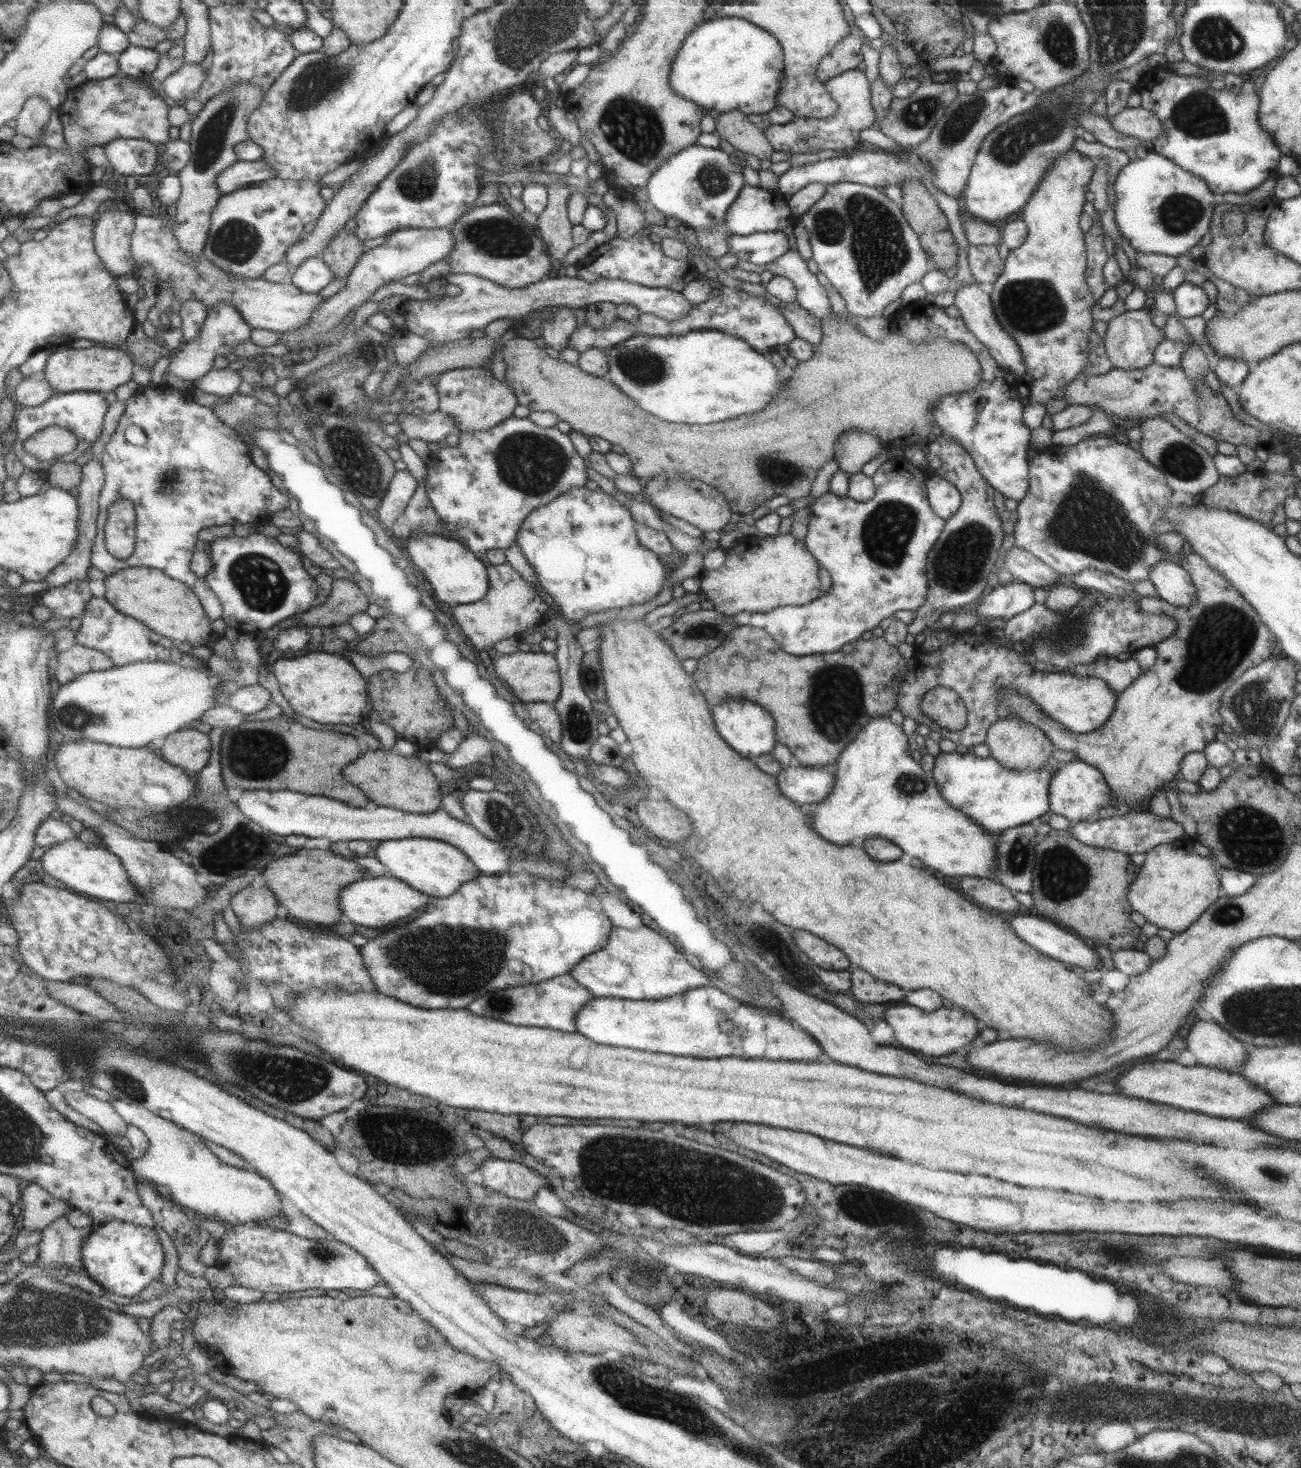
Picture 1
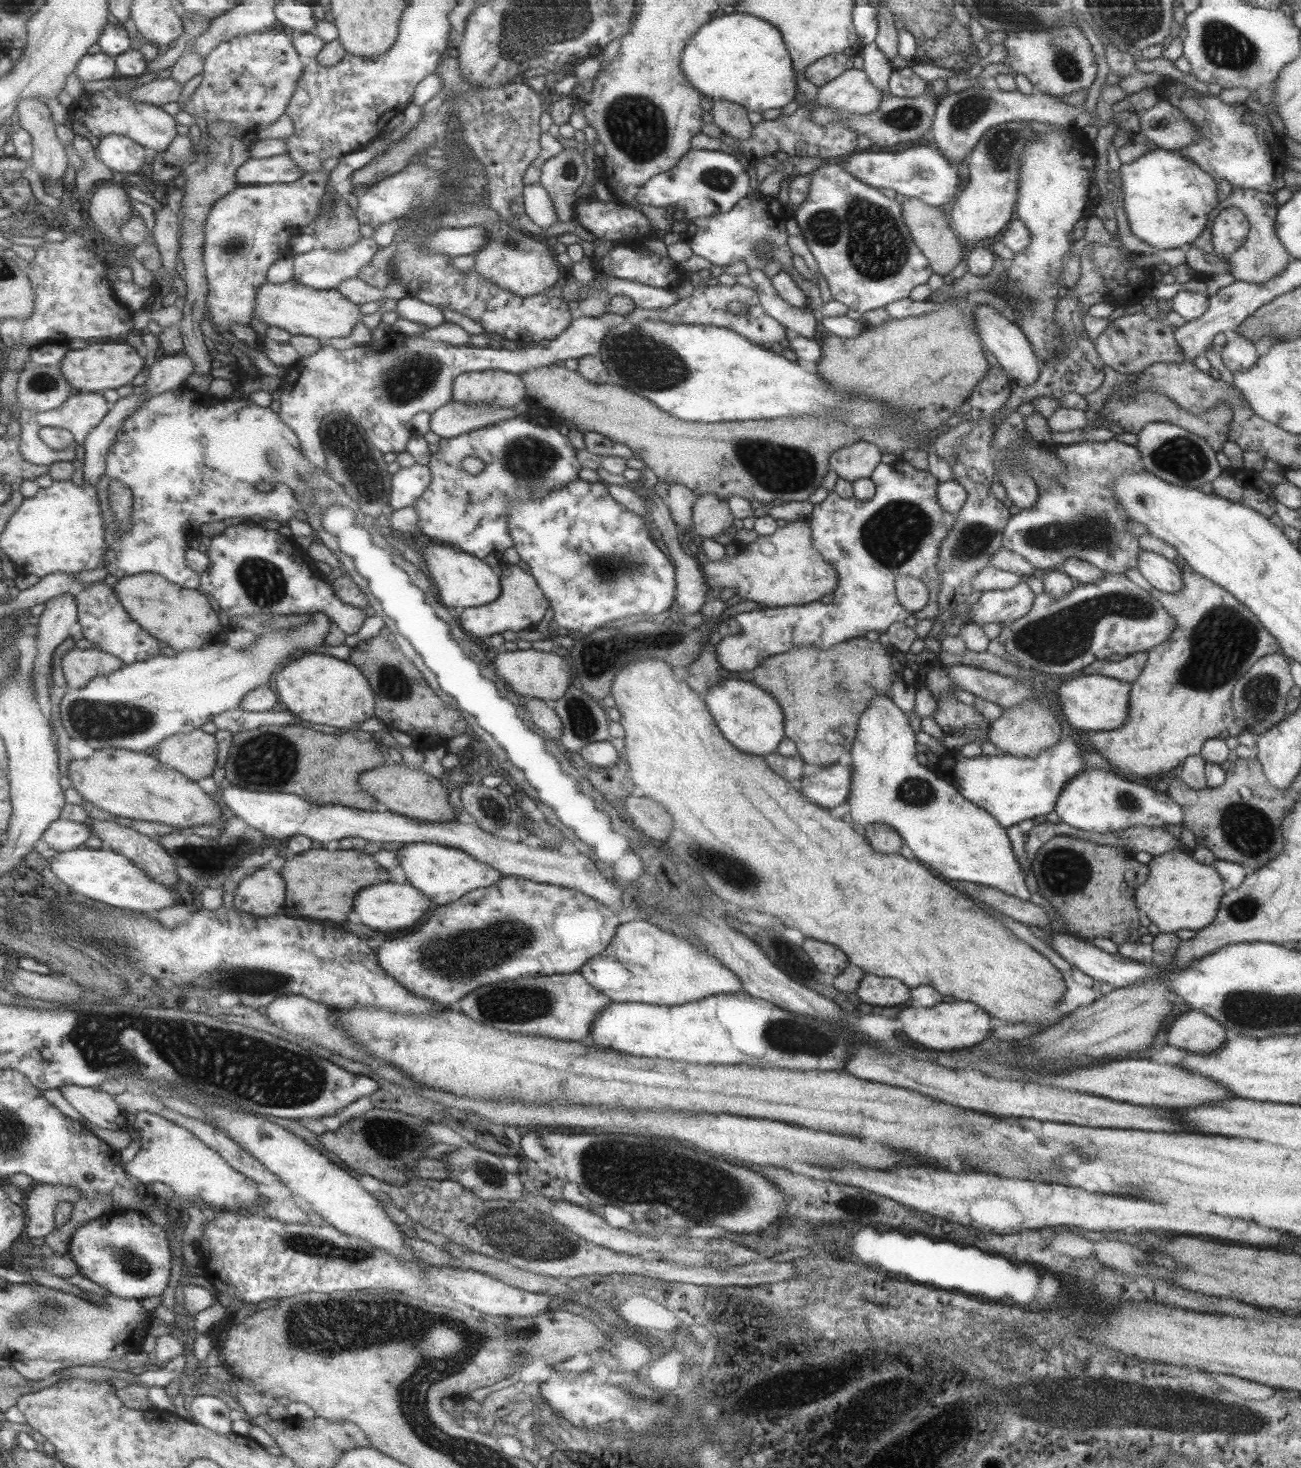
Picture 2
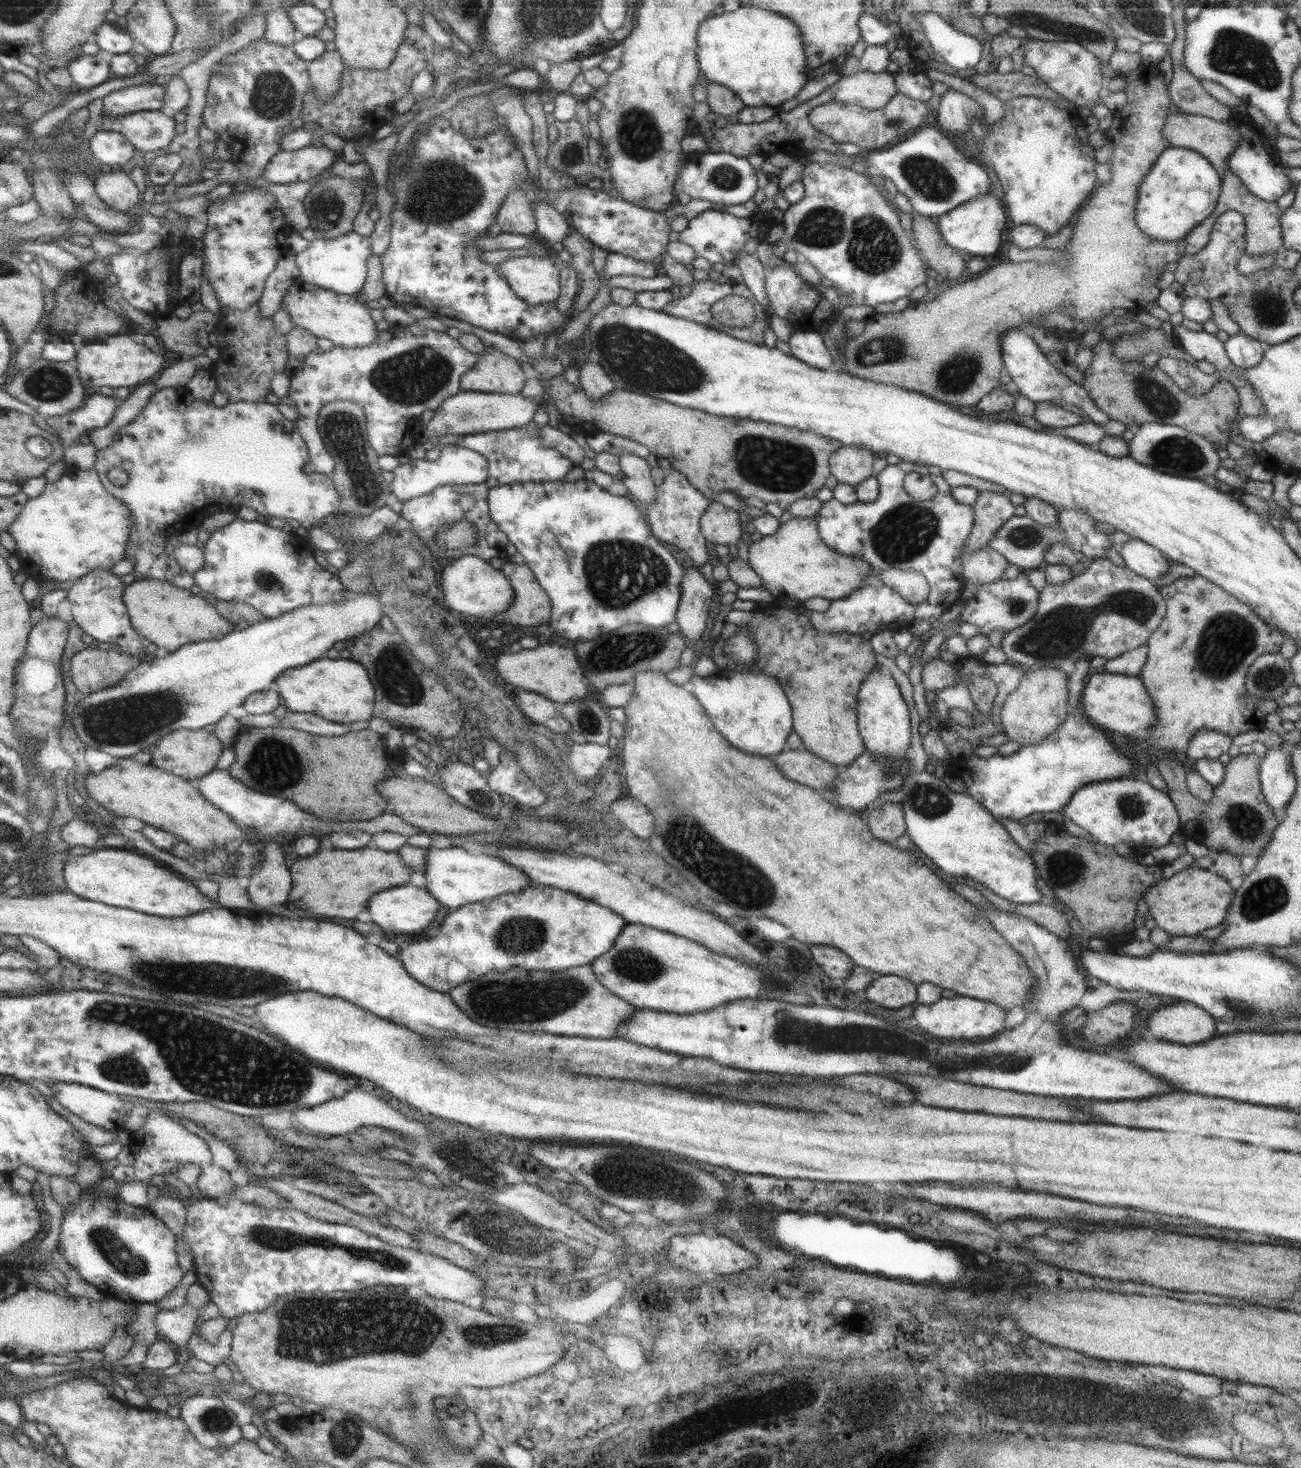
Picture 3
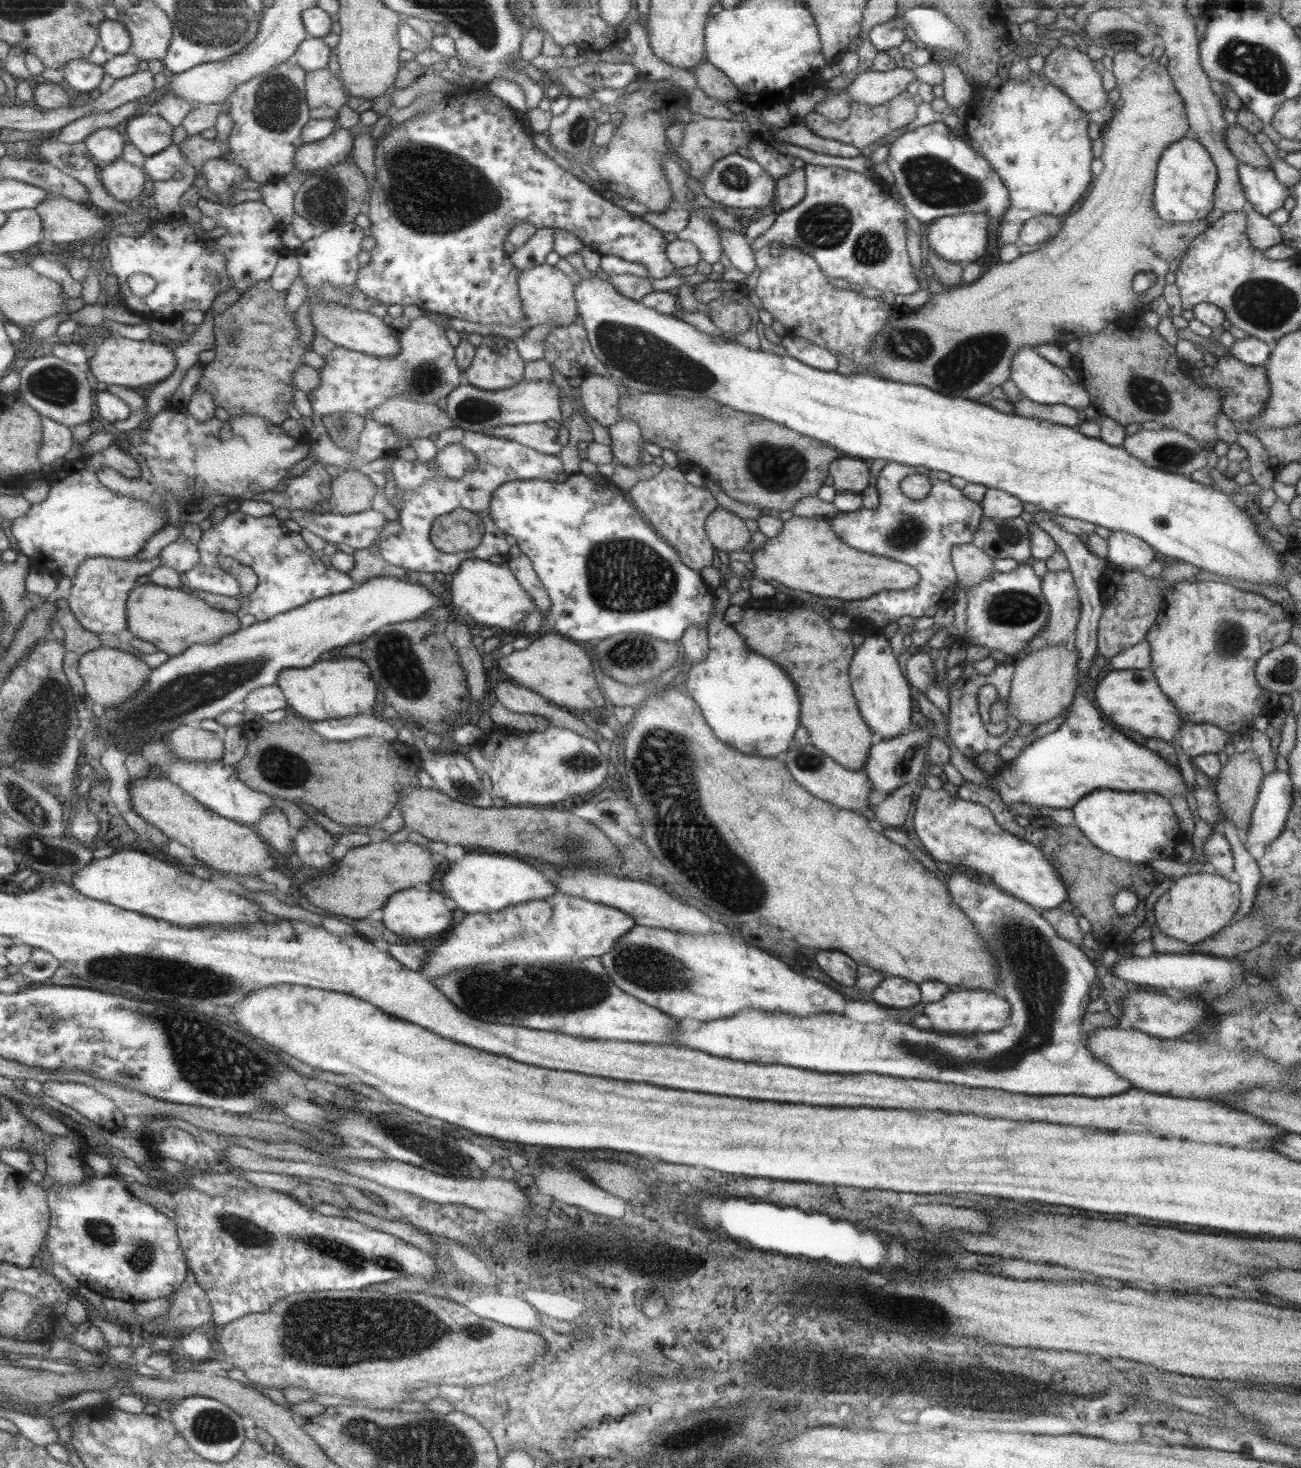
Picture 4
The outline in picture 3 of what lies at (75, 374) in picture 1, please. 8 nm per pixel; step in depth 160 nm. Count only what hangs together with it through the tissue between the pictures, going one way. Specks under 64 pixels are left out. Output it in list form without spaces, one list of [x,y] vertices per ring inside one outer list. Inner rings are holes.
[[[109,336],[102,342],[89,344],[79,349],[75,363],[78,367],[80,379],[87,387],[100,386],[117,388],[132,387],[157,379],[165,370],[163,350],[153,352],[147,348],[138,337],[134,336]]]

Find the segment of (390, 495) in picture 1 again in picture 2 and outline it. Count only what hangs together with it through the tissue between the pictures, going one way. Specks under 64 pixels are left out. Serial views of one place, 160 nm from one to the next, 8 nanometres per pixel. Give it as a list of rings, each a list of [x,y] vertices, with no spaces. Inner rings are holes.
[[[417,463],[411,468],[402,467],[397,471],[392,480],[390,506],[393,510],[410,510],[429,488],[429,479],[429,465]]]

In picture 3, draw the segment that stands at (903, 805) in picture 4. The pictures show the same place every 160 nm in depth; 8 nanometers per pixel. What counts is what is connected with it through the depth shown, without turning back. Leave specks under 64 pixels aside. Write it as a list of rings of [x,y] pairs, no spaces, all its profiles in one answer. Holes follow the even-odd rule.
[[[885,802],[868,812],[866,823],[869,832],[883,842],[894,844],[895,840],[906,832],[901,804]]]

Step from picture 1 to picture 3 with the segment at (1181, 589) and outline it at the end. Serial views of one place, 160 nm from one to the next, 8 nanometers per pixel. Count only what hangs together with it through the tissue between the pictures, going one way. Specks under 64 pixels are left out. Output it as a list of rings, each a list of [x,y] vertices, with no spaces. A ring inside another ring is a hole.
[[[1130,537],[1127,542],[1118,546],[1117,551],[1127,569],[1147,580],[1154,581],[1169,572],[1171,565],[1169,560],[1153,546],[1149,546],[1141,540]]]

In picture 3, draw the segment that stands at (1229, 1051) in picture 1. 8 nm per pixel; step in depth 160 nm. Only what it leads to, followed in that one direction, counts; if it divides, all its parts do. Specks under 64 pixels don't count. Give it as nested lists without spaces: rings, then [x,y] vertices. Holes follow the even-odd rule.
[[[1179,1000],[1173,1005],[1155,1009],[1149,1015],[1146,1028],[1159,1040],[1189,1045],[1213,1037],[1216,1034],[1215,1021],[1195,1003]]]

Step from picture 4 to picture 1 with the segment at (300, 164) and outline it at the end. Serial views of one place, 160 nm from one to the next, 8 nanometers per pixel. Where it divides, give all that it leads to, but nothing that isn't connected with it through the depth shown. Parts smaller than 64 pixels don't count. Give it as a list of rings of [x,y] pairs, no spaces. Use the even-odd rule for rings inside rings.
[[[241,160],[235,161],[233,166],[228,166],[221,171],[216,178],[216,183],[219,190],[225,195],[273,177],[275,177],[275,171],[268,162]]]

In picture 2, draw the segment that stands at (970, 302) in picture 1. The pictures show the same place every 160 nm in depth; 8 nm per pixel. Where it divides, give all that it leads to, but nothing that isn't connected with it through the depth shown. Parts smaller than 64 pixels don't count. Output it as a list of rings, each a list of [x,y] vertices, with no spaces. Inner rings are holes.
[[[978,304],[977,308],[973,310],[973,317],[975,333],[981,341],[981,345],[993,354],[997,364],[1005,371],[1007,376],[1012,378],[1013,383],[1022,387],[1033,384],[1041,366],[1035,358],[1033,347],[1029,345],[1029,341],[1025,339],[1021,329],[1010,318],[1000,316],[996,308],[992,308],[987,304]]]

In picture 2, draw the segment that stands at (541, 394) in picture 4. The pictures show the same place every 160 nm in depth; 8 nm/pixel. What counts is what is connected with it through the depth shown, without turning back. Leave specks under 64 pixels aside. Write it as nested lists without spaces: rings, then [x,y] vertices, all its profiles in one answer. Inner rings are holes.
[[[451,400],[430,415],[428,426],[429,430],[440,438],[453,438],[461,433],[514,416],[513,409],[489,407],[489,405],[467,405],[467,403]]]

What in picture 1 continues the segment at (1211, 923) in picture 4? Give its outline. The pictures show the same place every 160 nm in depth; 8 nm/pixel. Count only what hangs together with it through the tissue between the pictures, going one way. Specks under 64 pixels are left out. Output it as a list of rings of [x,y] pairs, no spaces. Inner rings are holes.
[[[1171,843],[1154,846],[1145,858],[1133,883],[1126,890],[1132,911],[1142,914],[1146,922],[1158,928],[1183,932],[1197,917],[1221,895],[1221,884],[1211,868],[1211,857],[1203,857],[1193,850],[1173,848]]]

